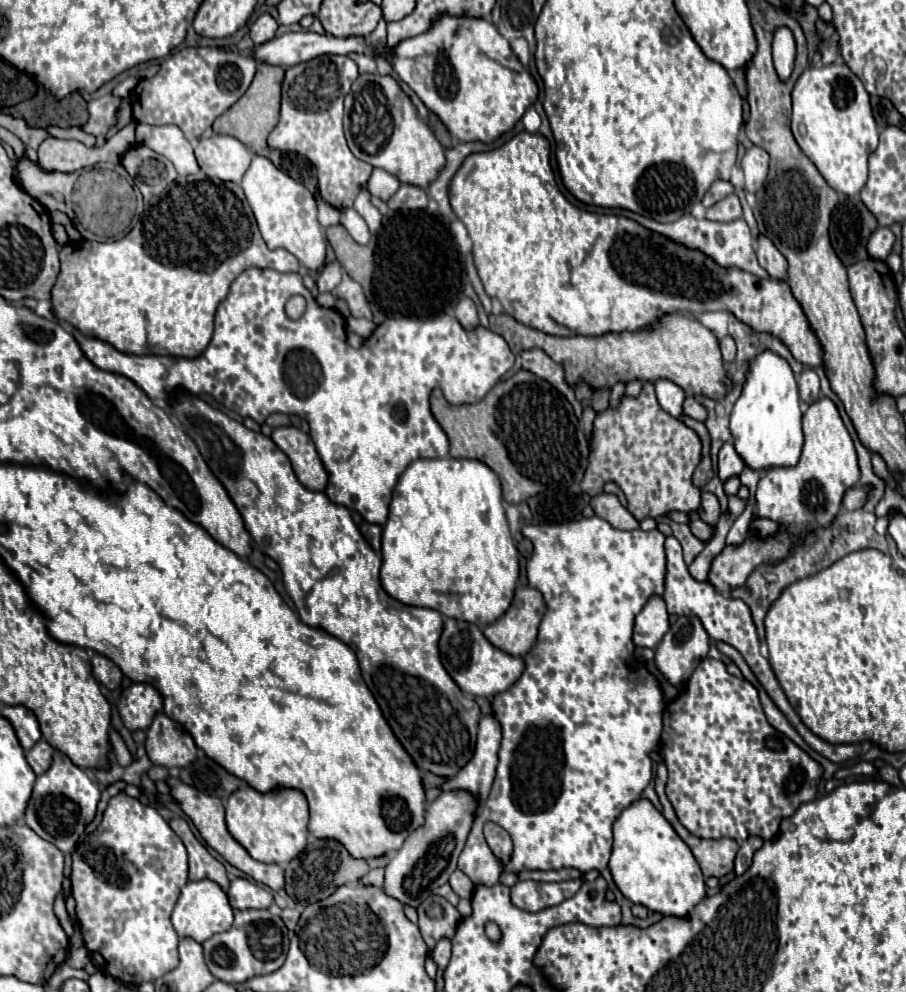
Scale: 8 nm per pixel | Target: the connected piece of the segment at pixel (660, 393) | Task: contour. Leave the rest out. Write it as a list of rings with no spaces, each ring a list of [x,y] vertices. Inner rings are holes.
[[[661,379],[655,383],[655,393],[659,399],[659,405],[669,413],[669,415],[681,415],[681,405],[685,399],[685,391],[677,387],[673,381]]]

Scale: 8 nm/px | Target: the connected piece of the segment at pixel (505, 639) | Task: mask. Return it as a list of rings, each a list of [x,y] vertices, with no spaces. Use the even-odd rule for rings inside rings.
[[[523,587],[515,591],[515,599],[507,613],[489,625],[483,633],[501,651],[523,657],[535,645],[539,623],[545,615],[545,601],[537,589]]]

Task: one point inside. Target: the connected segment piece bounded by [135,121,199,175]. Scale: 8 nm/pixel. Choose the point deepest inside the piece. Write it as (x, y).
(167, 140)

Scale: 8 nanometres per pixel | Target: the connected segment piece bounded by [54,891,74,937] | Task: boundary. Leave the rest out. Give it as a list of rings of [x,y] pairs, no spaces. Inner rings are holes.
[[[62,891],[57,896],[57,899],[55,899],[54,911],[55,911],[55,915],[57,915],[57,918],[59,919],[59,921],[63,927],[65,933],[67,934],[68,937],[71,937],[74,933],[74,928],[69,921],[69,915],[68,915],[66,906],[65,906],[65,897],[64,897]]]

